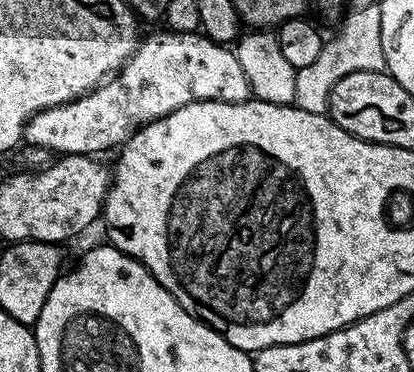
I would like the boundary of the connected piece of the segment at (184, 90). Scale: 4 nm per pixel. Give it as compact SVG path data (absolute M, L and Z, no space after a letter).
M162 31L140 40L135 54L124 63L123 68L98 89L86 97L78 97L64 105L33 115L27 125L25 141L28 146L45 149L51 155L103 155L106 149L118 150L141 127L198 101L246 101L252 96L250 83L236 54L226 45L219 45L198 33L173 33Z

